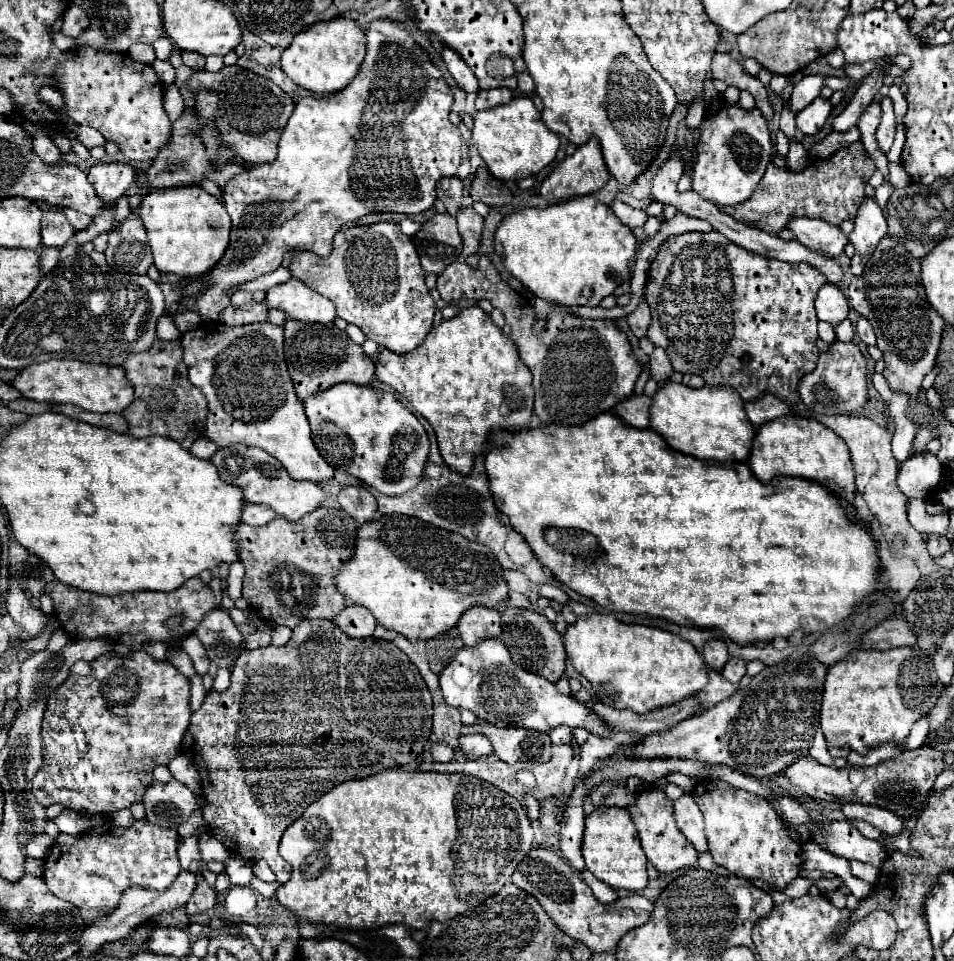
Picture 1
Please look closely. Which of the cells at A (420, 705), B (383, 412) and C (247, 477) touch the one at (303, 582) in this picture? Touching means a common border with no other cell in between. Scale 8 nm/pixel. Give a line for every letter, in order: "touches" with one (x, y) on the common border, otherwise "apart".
A: touches (313, 619)
B: apart
C: touches (298, 519)

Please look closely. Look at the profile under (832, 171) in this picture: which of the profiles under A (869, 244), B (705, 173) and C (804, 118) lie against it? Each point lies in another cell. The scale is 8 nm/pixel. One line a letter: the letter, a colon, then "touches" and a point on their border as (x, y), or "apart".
A: touches (858, 207)
B: touches (755, 188)
C: apart

